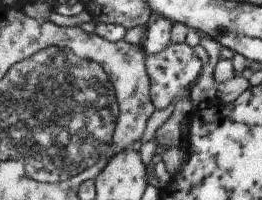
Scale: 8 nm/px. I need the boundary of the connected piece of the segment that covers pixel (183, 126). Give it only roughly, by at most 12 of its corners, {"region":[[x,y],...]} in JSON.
{"region":[[169,43],[145,55],[155,111],[175,105],[153,137],[175,153],[193,111],[187,85],[199,75],[193,47]]}

